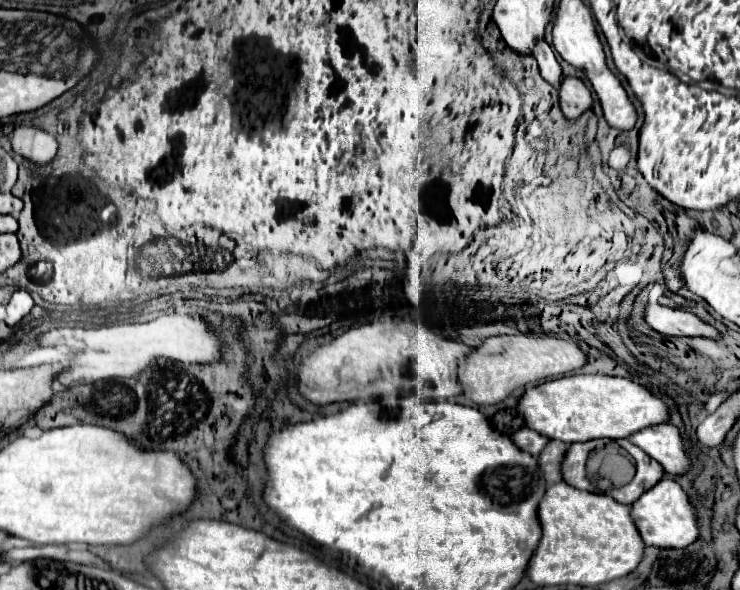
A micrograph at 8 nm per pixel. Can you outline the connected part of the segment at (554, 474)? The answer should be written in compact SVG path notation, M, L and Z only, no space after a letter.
M550 440L548 448L544 448L544 452L540 452L538 466L540 466L540 472L542 472L546 484L558 484L560 482L560 460L562 460L566 448L568 446L564 442Z

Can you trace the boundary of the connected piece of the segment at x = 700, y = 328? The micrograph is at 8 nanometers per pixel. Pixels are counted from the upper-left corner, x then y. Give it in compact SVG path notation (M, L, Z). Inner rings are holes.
M646 304L644 310L644 320L650 328L664 336L708 336L708 338L718 338L718 332L696 318L690 312L684 310L674 310L668 306L660 304Z

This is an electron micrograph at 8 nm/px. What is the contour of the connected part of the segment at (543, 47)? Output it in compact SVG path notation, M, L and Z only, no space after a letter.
M536 40L534 48L532 48L532 56L538 62L542 78L548 80L552 86L558 86L562 80L562 70L560 70L556 56L554 56L554 50L544 40Z

